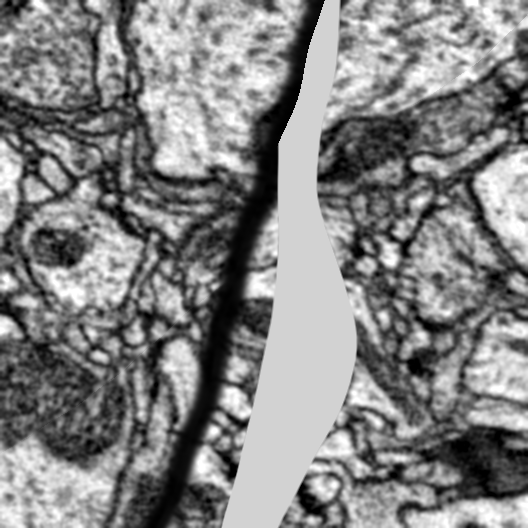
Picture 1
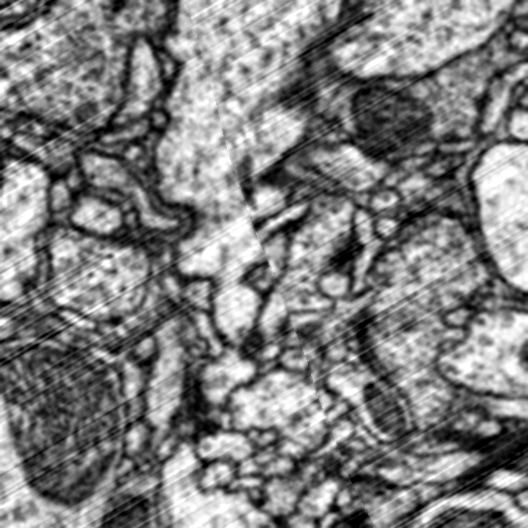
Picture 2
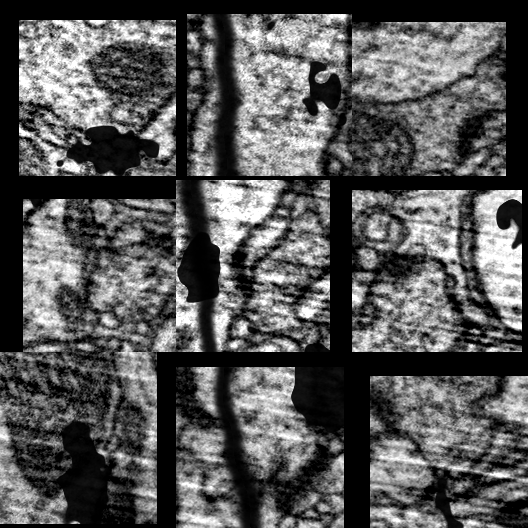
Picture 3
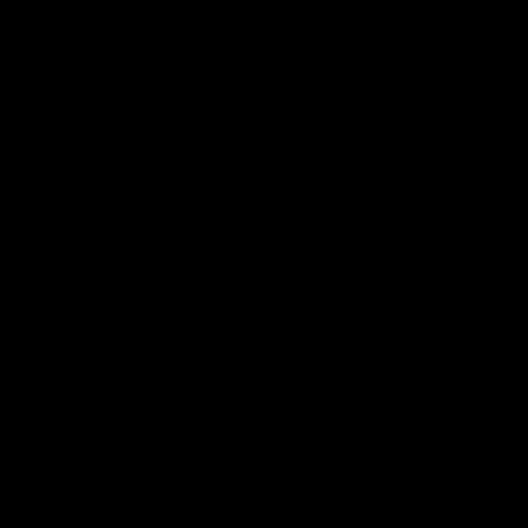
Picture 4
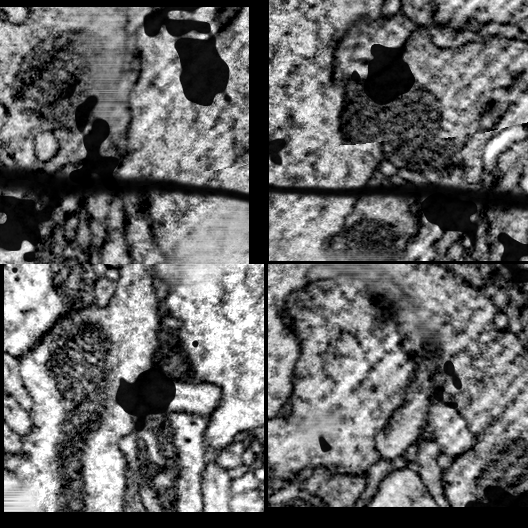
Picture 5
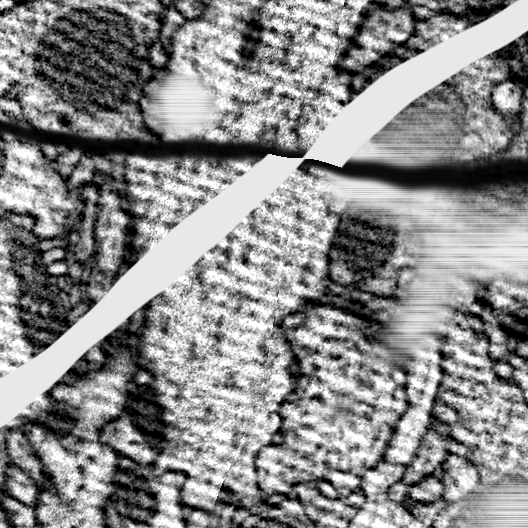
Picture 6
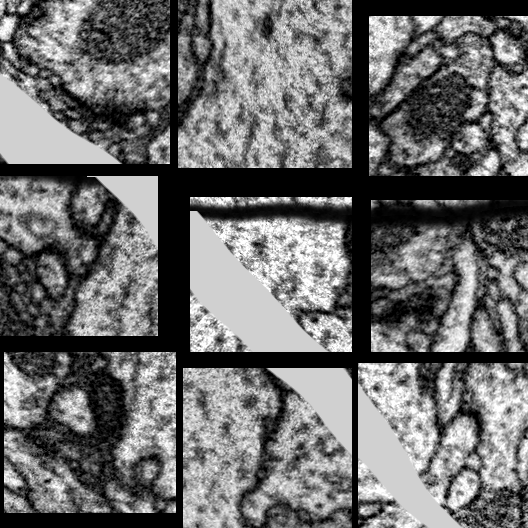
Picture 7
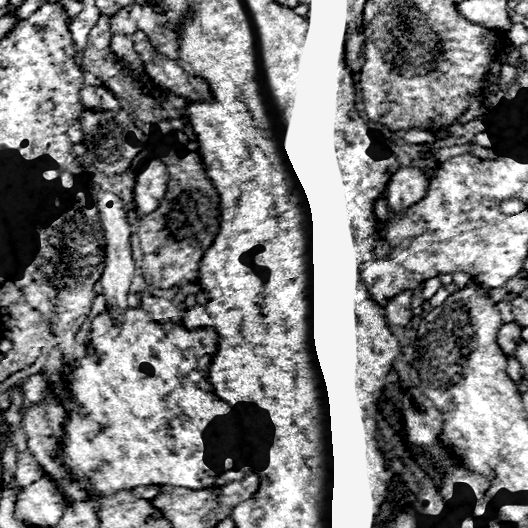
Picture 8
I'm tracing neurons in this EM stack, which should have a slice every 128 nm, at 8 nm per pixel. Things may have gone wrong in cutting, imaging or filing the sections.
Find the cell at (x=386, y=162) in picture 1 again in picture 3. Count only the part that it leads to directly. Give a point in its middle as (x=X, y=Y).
(x=363, y=150)

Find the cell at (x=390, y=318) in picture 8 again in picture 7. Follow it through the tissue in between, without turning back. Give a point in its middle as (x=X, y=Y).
(x=51, y=270)

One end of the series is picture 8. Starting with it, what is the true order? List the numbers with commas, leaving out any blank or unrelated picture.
8, 7, 6, 5, 3, 2, 1

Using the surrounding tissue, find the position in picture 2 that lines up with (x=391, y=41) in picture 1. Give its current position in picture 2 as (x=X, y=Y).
(x=399, y=18)

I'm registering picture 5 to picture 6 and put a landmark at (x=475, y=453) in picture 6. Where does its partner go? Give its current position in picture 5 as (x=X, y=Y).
(x=481, y=418)

